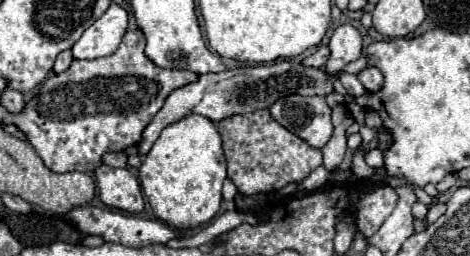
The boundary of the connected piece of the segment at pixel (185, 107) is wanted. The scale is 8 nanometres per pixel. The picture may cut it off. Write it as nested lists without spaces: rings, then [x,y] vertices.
[[[277,60],[273,64],[261,64],[261,66],[237,66],[231,70],[223,72],[209,72],[209,74],[199,74],[199,80],[185,84],[169,94],[165,100],[163,108],[153,116],[153,120],[147,124],[147,128],[141,134],[141,140],[137,144],[139,156],[143,158],[151,144],[159,138],[161,130],[173,122],[183,120],[189,114],[199,114],[209,118],[211,122],[221,122],[225,118],[231,118],[235,114],[251,114],[261,108],[269,108],[275,100],[289,96],[289,94],[303,94],[303,96],[313,96],[321,94],[327,96],[333,92],[333,78],[325,74],[325,70],[319,68],[305,68],[303,64],[295,64],[291,60]]]

